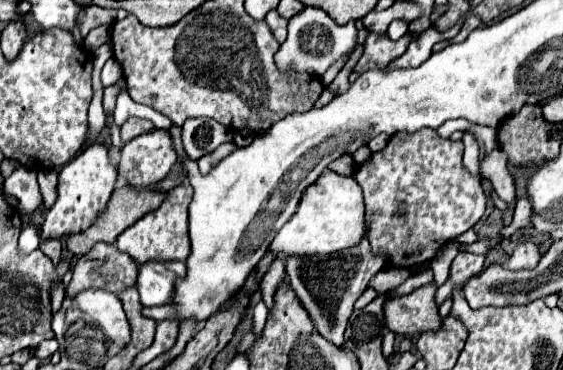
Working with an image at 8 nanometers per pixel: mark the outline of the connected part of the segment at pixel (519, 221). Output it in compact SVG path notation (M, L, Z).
M518 197L515 203L513 220L510 225L502 229L501 237L510 238L517 230L529 226L533 214L529 199L527 197Z

